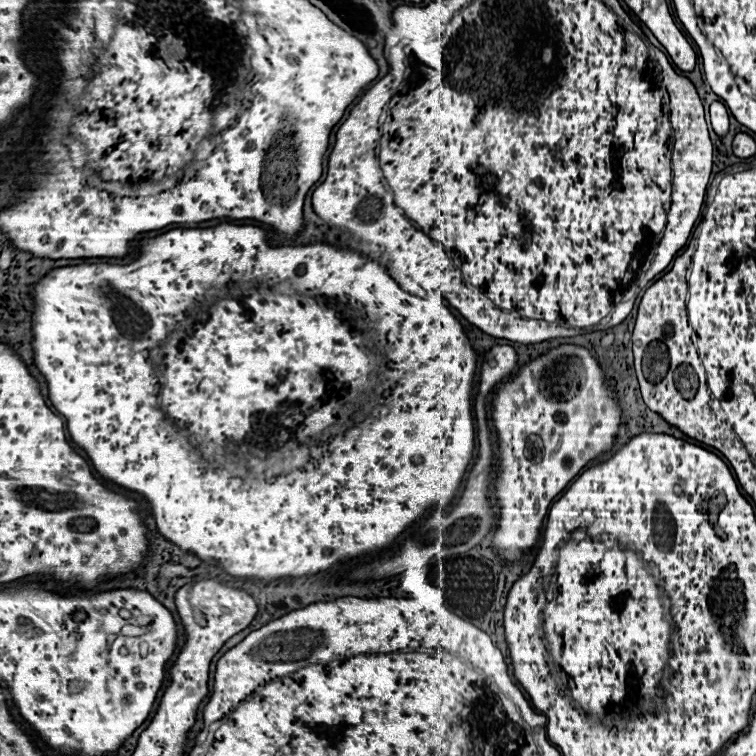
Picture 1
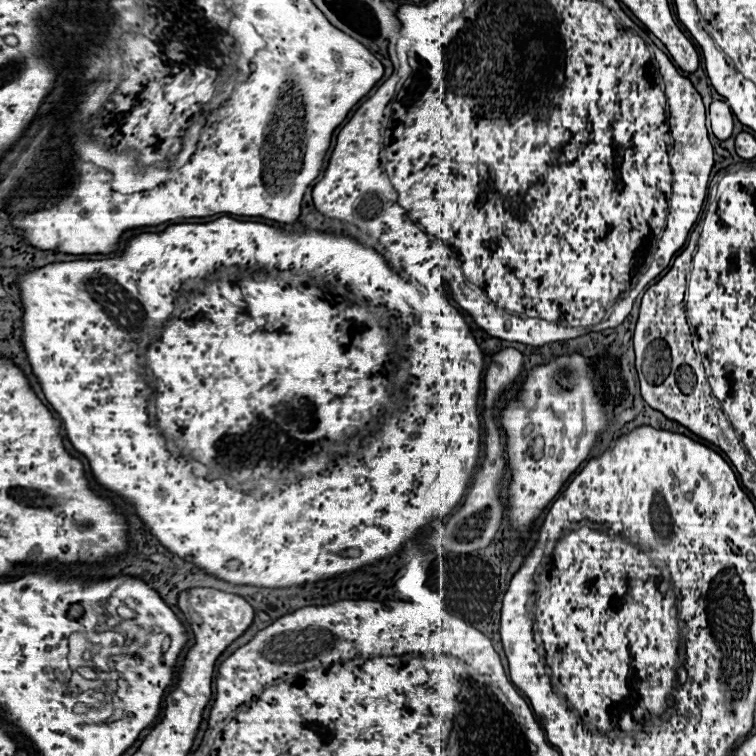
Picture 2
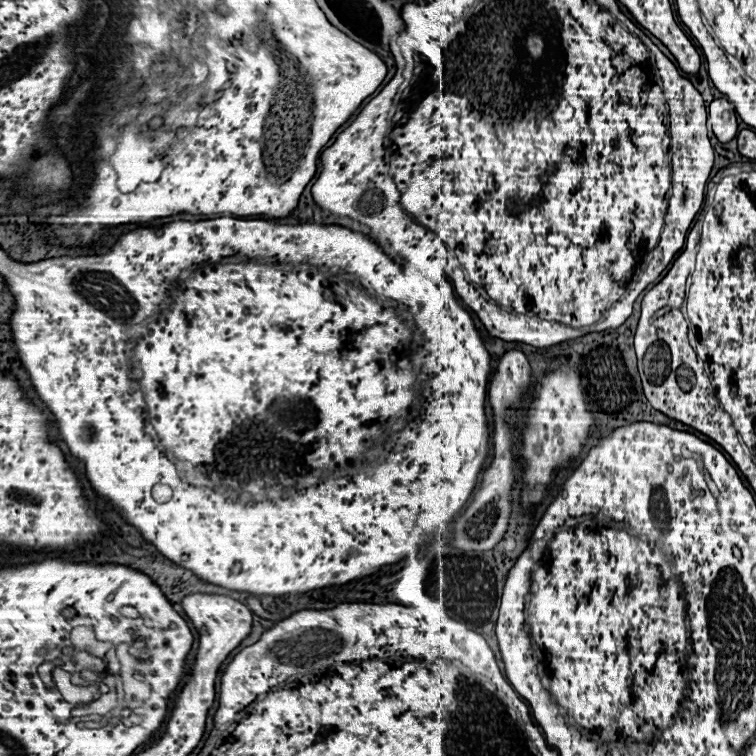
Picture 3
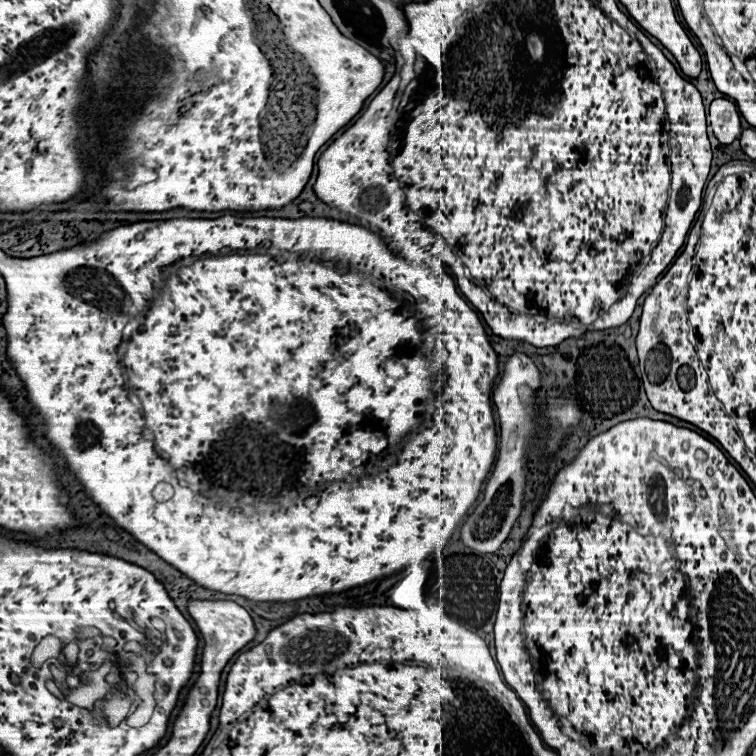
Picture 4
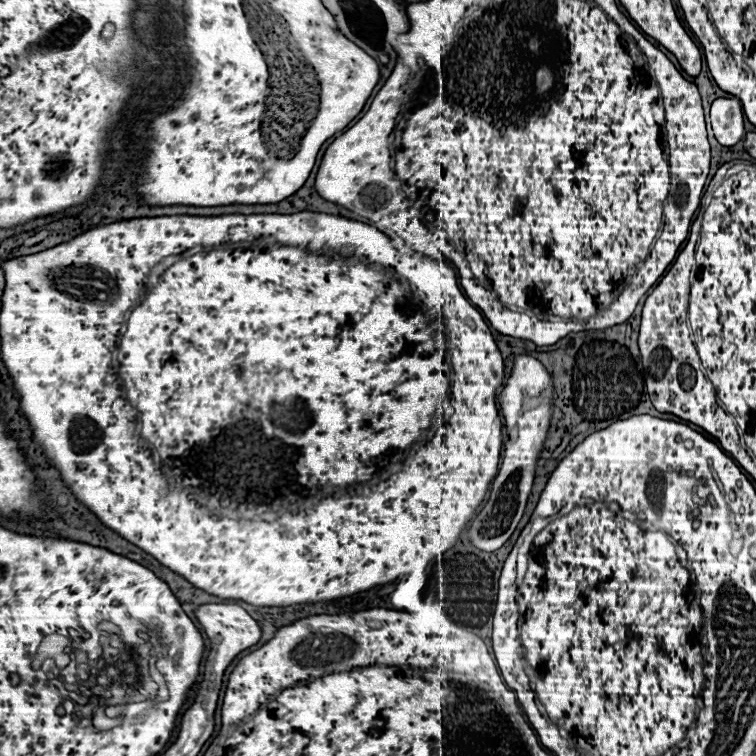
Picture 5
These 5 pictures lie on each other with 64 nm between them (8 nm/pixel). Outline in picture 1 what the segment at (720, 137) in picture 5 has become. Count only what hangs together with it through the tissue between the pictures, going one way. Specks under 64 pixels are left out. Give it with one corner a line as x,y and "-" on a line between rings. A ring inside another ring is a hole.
712,102
710,104
710,120
712,120
712,128
718,136
726,136
728,128
730,128
730,114
728,108
722,102

